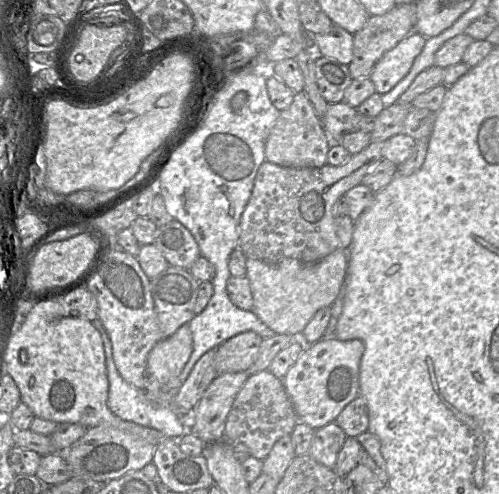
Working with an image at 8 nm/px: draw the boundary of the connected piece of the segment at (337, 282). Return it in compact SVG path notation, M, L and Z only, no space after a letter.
M341 247L314 263L287 258L270 265L247 258L246 277L253 296L252 311L275 334L301 336L316 312L331 307L336 300L346 278L347 267L347 250Z

